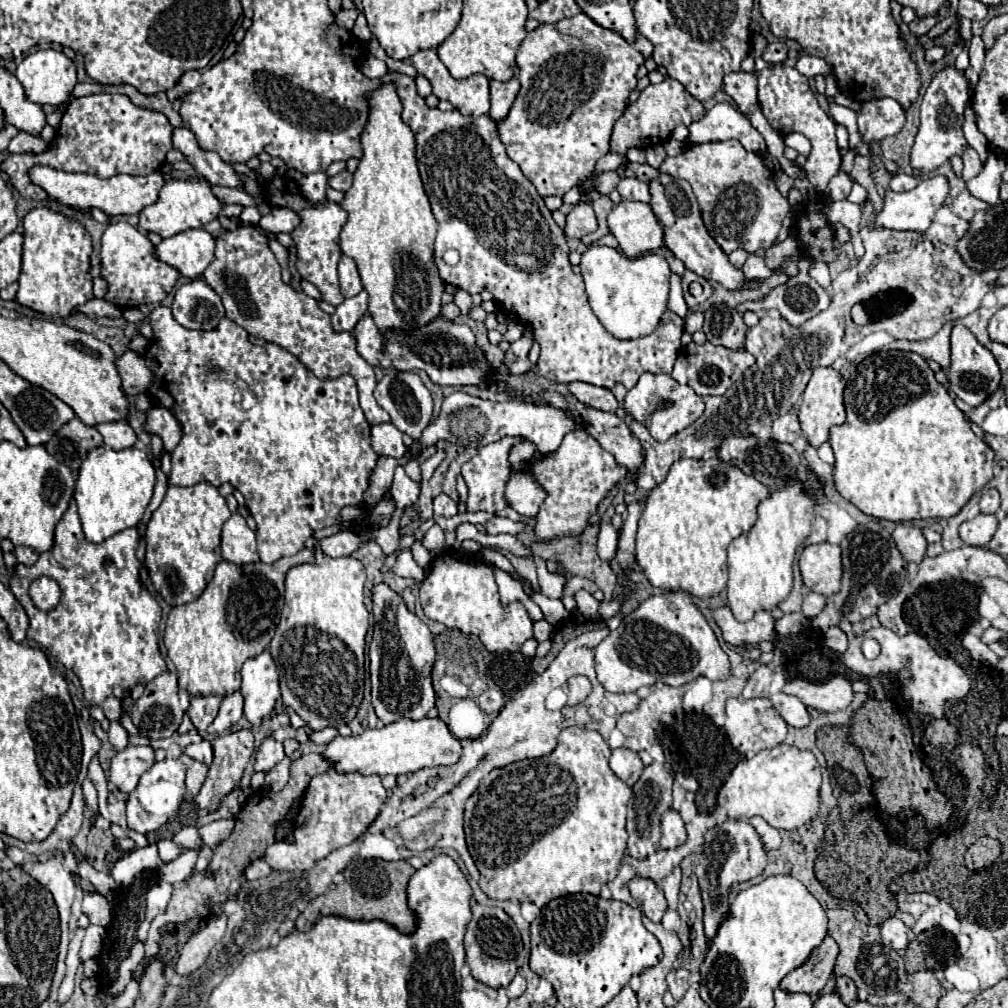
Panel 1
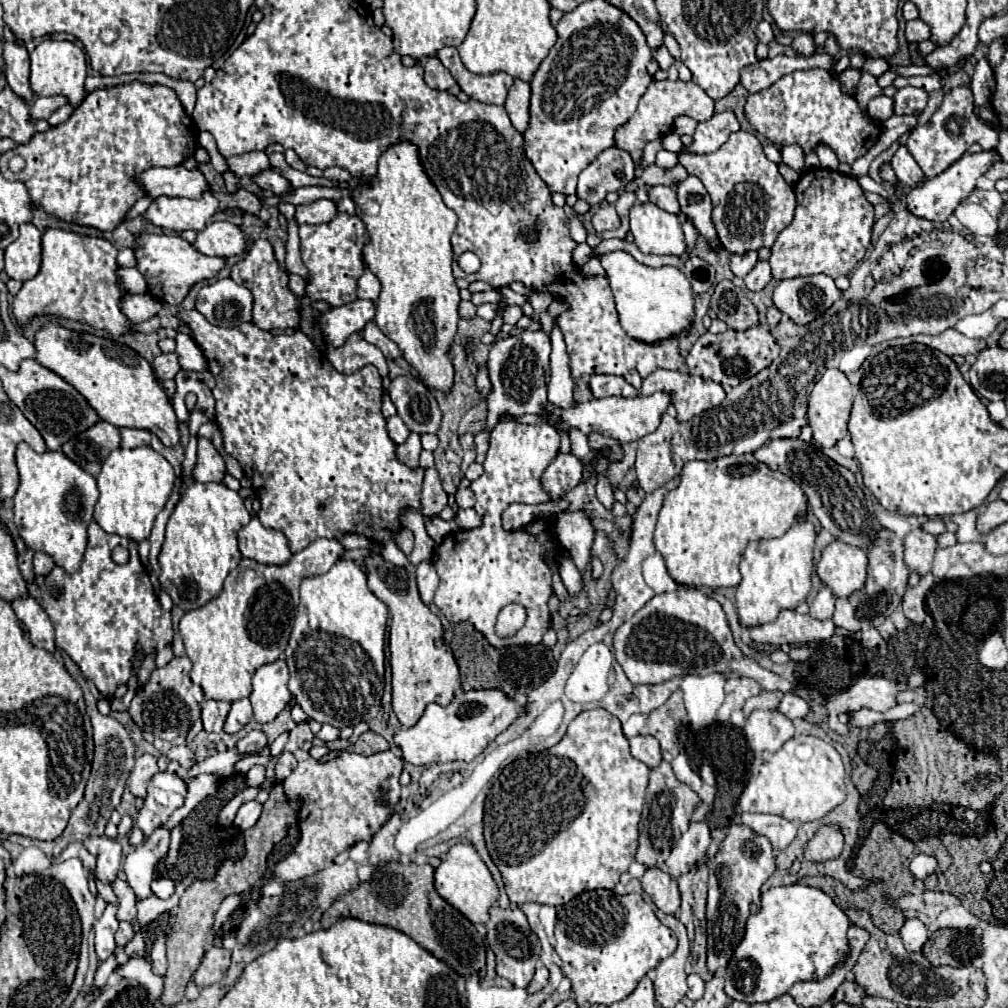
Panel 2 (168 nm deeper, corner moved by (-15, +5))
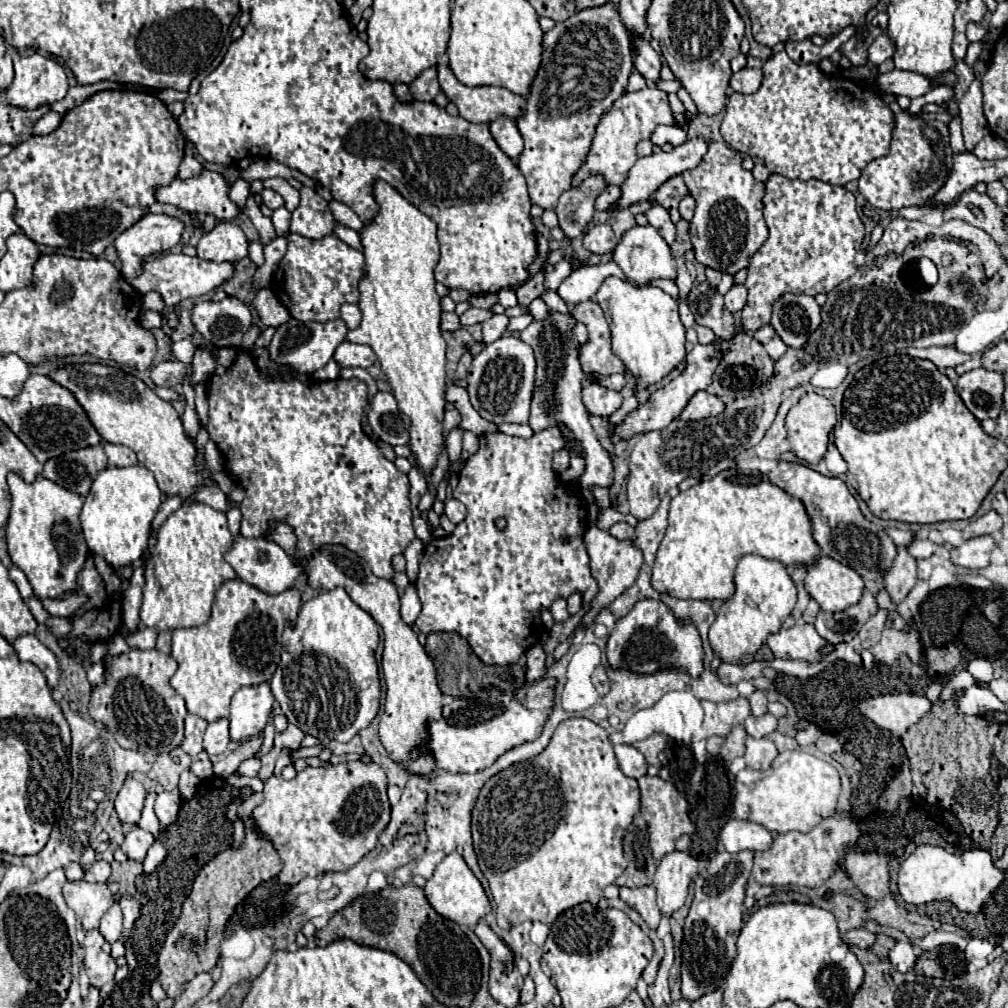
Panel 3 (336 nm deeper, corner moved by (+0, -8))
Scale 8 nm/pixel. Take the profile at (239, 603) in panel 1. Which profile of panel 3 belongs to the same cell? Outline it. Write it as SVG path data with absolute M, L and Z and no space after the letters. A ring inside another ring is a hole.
M230 579L216 591L210 619L200 627L176 629L172 633L172 657L178 663L170 685L184 697L186 709L206 721L228 717L232 695L244 685L270 681L280 663L280 645L274 637L272 617L294 617L302 605L300 591L290 587L278 595L268 595L242 579Z

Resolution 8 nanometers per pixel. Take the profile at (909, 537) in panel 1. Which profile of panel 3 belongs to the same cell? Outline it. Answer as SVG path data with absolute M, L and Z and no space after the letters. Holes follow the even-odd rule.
M898 547L898 555L892 563L892 567L884 575L884 587L892 597L892 603L898 605L904 601L904 597L910 593L910 589L916 585L916 559L908 555L906 547Z

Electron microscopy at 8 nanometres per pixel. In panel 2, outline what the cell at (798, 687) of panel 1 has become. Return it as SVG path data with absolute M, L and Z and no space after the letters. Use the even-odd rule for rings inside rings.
M859 678L849 690L839 692L827 700L825 706L829 710L829 728L843 736L847 734L847 728L843 724L837 724L837 716L841 712L855 712L859 708L887 712L889 708L897 706L897 694L897 686L887 678Z

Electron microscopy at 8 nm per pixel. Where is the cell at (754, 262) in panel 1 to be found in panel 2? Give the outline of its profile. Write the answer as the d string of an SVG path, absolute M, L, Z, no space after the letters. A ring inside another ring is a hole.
M757 262L755 268L745 276L745 286L753 292L763 290L771 280L771 268L769 262Z

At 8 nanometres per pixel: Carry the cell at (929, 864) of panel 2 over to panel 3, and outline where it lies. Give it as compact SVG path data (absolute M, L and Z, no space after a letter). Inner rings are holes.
M920 845L898 869L898 889L906 903L922 905L928 901L952 901L960 911L976 913L990 893L1002 883L1004 873L994 867L986 849L964 851L960 857L934 845Z

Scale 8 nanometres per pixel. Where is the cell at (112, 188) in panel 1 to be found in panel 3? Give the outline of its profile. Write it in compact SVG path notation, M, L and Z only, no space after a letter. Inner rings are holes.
M204 169L200 177L194 177L194 179L174 179L170 185L156 187L154 197L156 197L158 203L174 205L174 207L178 207L184 213L212 213L212 215L216 215L216 219L230 221L230 219L234 219L240 213L240 209L228 199L228 189L230 187L226 185L222 175Z

